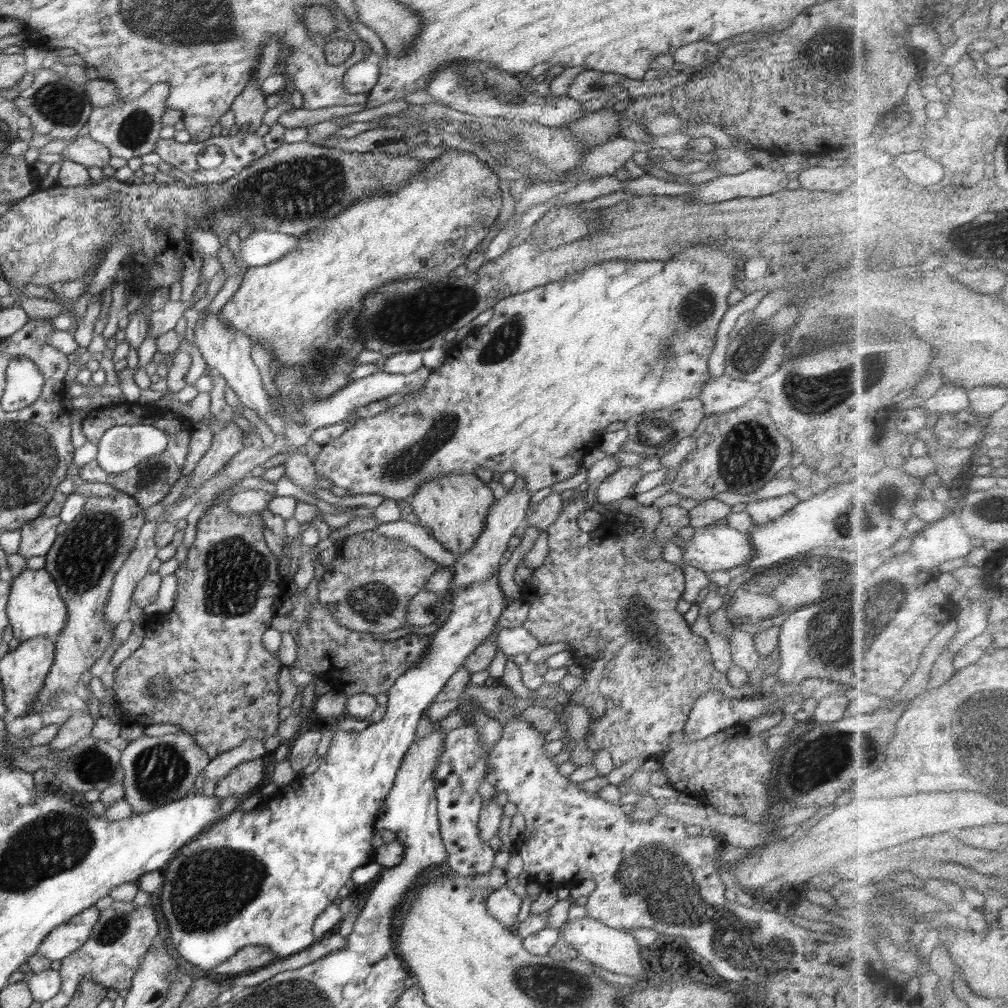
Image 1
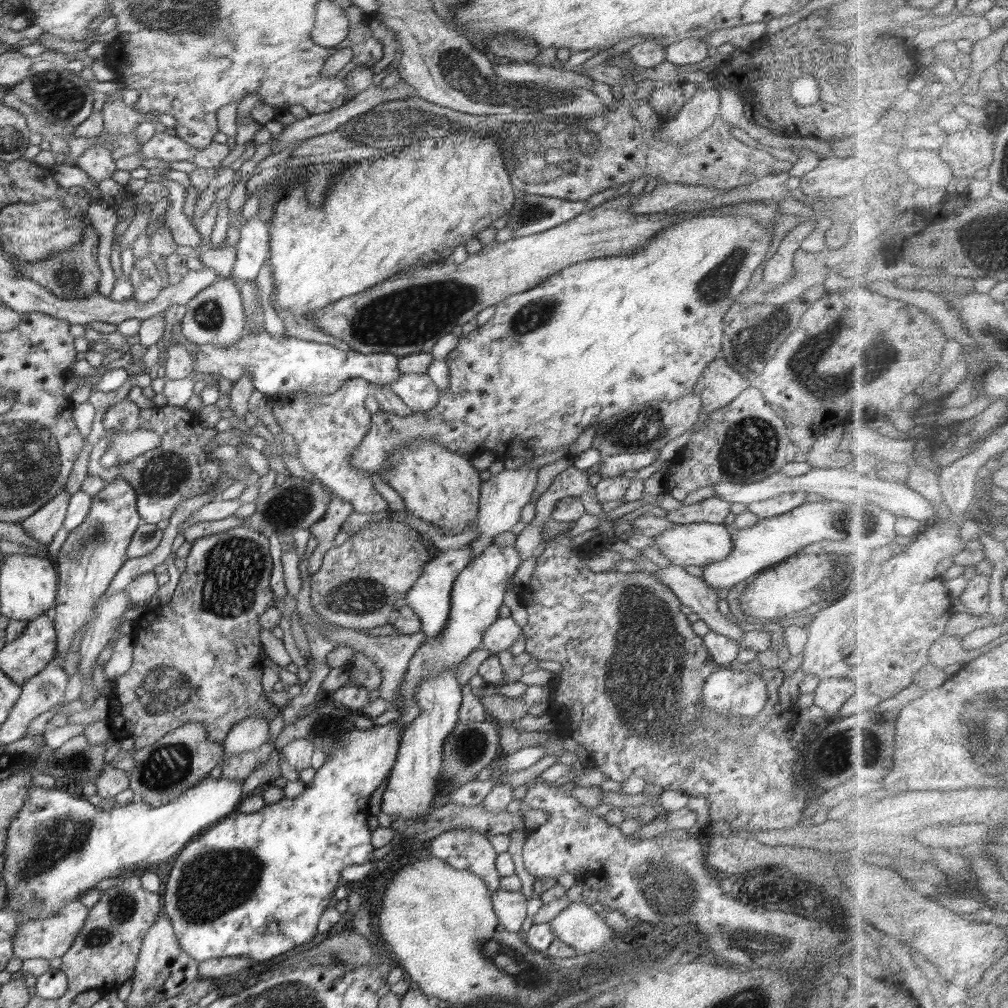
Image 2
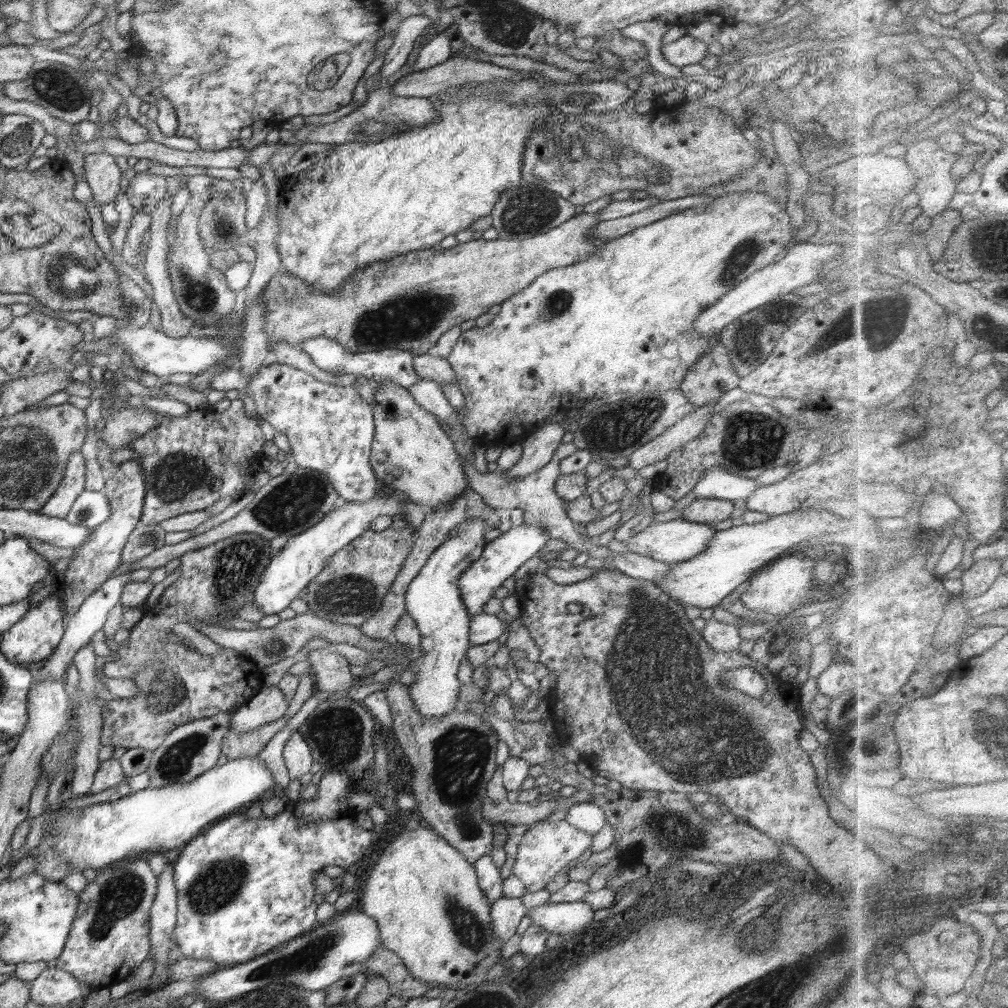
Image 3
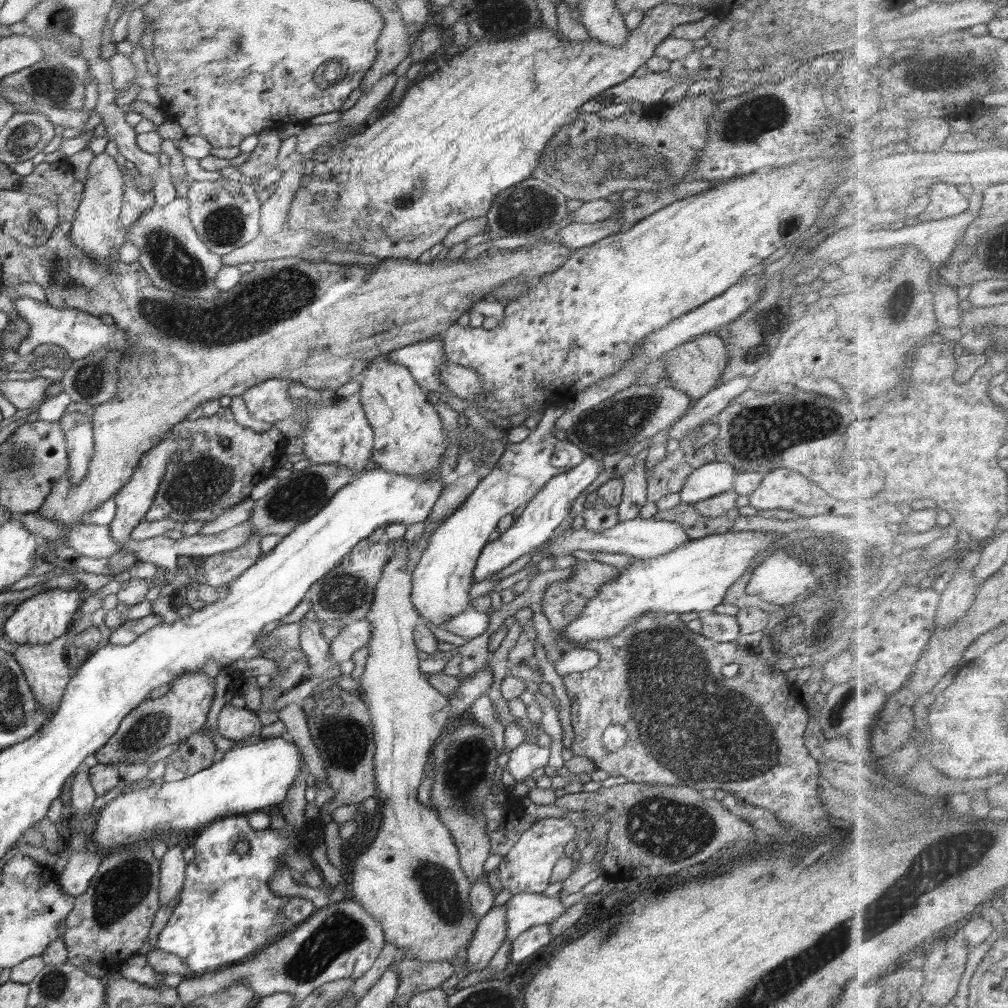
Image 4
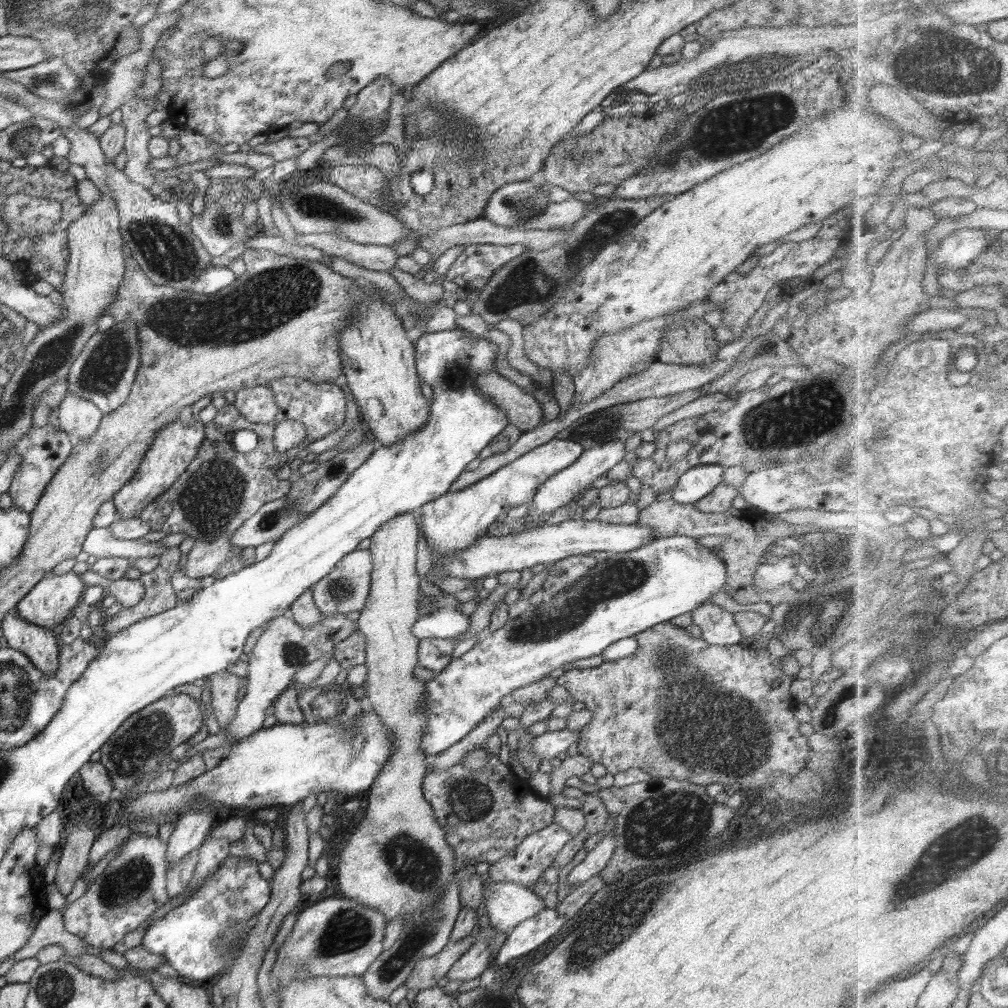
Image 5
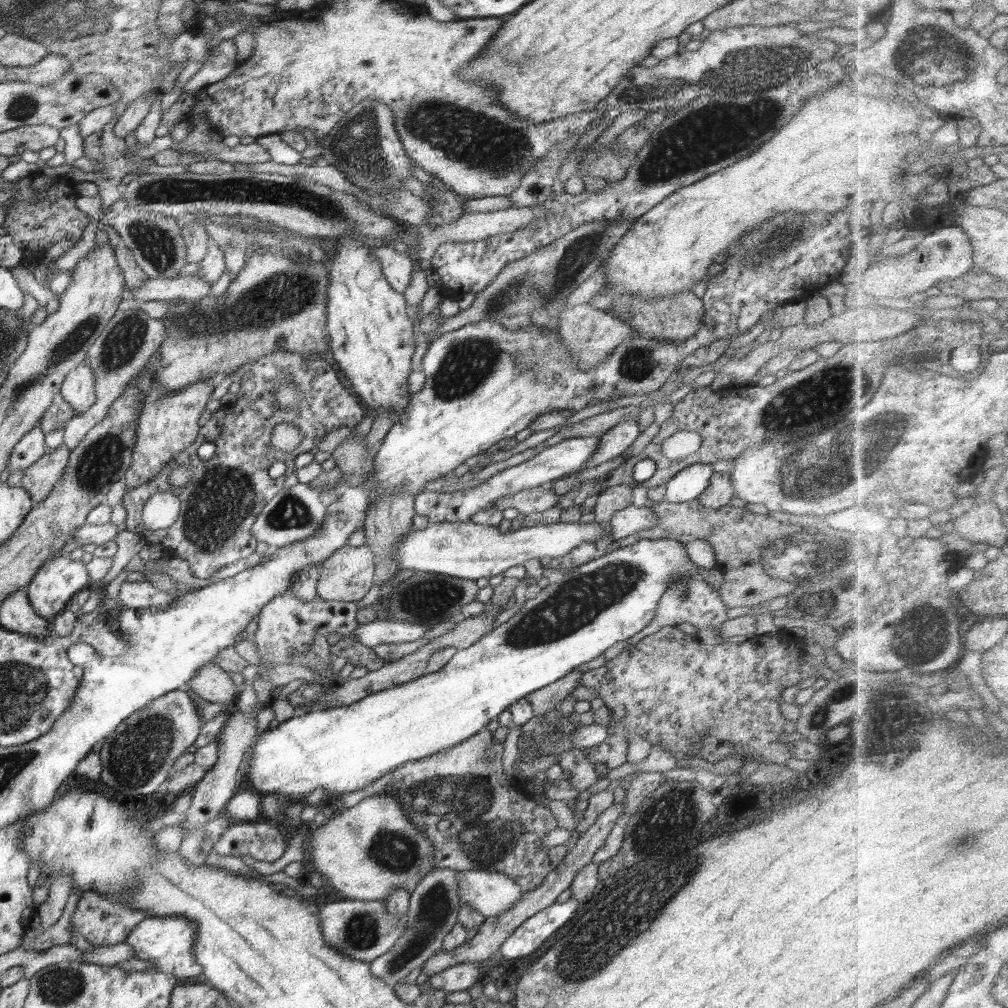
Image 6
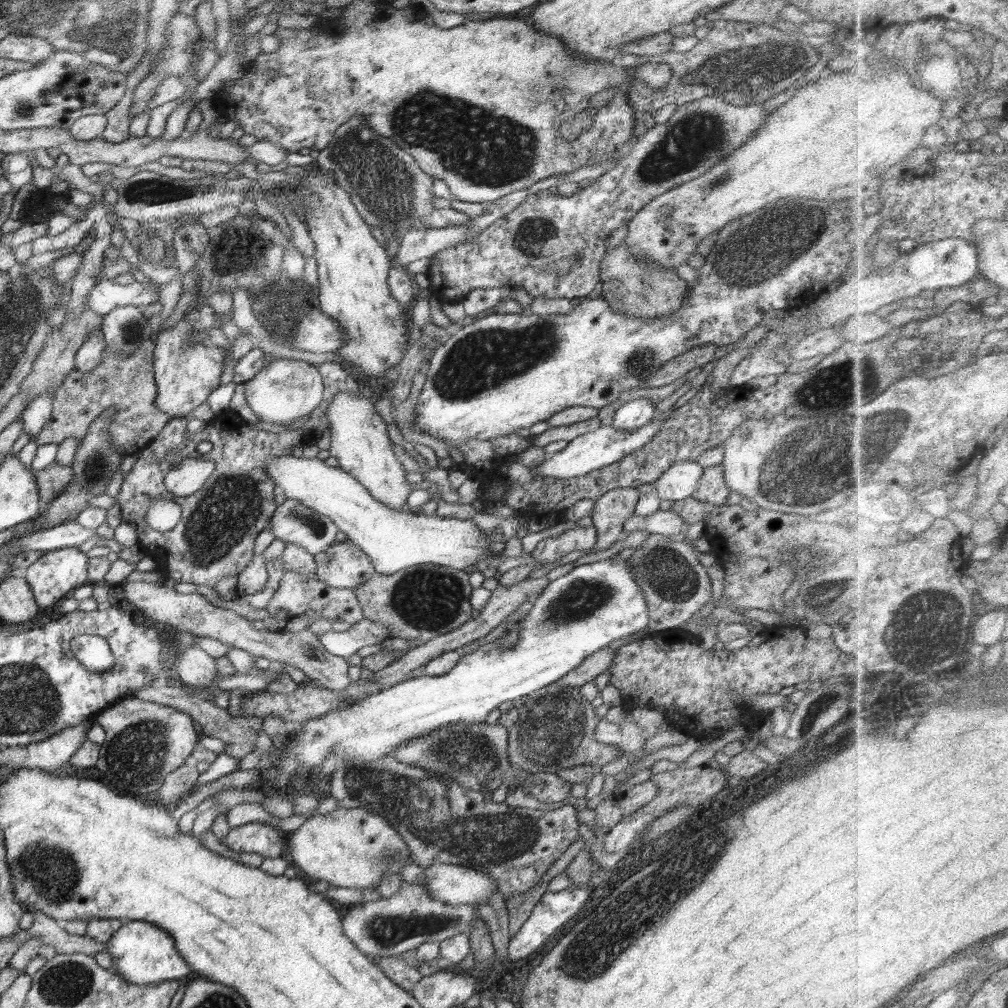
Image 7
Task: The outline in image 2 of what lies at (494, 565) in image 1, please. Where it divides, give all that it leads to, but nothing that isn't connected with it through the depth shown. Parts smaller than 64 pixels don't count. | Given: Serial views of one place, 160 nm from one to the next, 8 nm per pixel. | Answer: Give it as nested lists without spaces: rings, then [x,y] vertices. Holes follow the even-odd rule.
[[[526,460],[522,465],[515,467],[514,470],[506,470],[491,476],[488,481],[482,481],[480,484],[480,501],[478,501],[478,517],[476,524],[480,529],[480,536],[473,542],[474,554],[472,561],[478,555],[482,555],[488,547],[494,545],[494,539],[504,532],[511,532],[512,528],[520,521],[522,509],[532,500],[532,492],[534,492],[537,484],[536,477],[538,473],[536,469],[528,469],[528,465],[532,460]]]

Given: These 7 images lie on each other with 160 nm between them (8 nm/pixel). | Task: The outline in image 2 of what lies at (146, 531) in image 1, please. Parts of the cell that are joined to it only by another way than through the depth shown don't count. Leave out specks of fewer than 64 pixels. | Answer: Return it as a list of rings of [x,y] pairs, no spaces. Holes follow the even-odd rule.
[[[125,590],[106,597],[97,606],[97,617],[82,638],[79,646],[81,661],[78,673],[86,678],[82,683],[82,695],[80,697],[85,702],[85,708],[90,707],[97,699],[96,689],[92,685],[91,666],[97,660],[100,652],[106,649],[110,643],[112,635],[118,630],[118,622],[122,618],[122,614],[129,608],[129,596]]]

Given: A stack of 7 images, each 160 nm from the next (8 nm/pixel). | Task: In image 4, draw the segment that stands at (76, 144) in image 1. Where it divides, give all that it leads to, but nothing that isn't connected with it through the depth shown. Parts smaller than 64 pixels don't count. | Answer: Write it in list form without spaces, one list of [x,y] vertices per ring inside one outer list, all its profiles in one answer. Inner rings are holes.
[[[106,152],[95,155],[88,166],[88,175],[83,182],[83,199],[78,205],[76,216],[69,232],[70,240],[85,253],[93,254],[101,263],[111,263],[111,253],[127,240],[126,229],[120,224],[123,205],[125,177],[115,158]]]

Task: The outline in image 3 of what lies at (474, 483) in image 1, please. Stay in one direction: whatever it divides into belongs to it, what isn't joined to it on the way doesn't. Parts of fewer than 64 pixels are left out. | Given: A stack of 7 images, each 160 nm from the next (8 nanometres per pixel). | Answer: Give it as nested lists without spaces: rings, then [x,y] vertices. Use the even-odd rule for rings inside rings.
[[[382,382],[380,389],[375,392],[371,404],[374,417],[375,435],[371,444],[370,464],[381,487],[400,491],[408,501],[421,505],[425,509],[434,509],[460,497],[469,488],[469,480],[464,472],[463,459],[454,449],[452,439],[440,427],[438,418],[424,410],[409,393],[393,382]]]

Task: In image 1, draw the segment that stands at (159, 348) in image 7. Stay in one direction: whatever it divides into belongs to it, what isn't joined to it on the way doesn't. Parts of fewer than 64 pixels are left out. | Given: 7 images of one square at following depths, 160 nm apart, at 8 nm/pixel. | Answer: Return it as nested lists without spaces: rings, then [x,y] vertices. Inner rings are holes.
[[[116,492],[114,497],[88,498],[80,515],[68,526],[62,537],[55,542],[46,557],[44,569],[52,576],[58,585],[60,596],[65,600],[67,608],[66,627],[62,629],[58,641],[55,643],[55,657],[50,672],[46,675],[43,687],[40,690],[37,708],[49,704],[57,694],[65,692],[81,693],[82,674],[89,670],[92,664],[104,654],[112,645],[115,626],[108,626],[105,621],[105,604],[107,603],[110,589],[118,570],[128,560],[141,532],[142,526],[147,522],[142,506],[126,492]]]

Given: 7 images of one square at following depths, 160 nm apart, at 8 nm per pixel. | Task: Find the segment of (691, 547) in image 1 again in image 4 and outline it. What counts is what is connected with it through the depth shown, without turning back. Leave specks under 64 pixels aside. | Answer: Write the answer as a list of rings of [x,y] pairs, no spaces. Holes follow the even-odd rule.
[[[638,517],[635,520],[619,522],[619,524],[600,533],[588,531],[584,526],[580,530],[572,530],[571,527],[557,538],[554,538],[554,536],[548,538],[548,541],[542,547],[538,547],[531,555],[534,556],[540,551],[544,558],[553,558],[555,560],[563,556],[572,556],[572,552],[582,550],[588,553],[624,554],[634,560],[650,559],[669,554],[671,550],[676,550],[690,540],[684,528],[680,524],[676,524],[676,522],[663,522],[653,518],[642,520]]]

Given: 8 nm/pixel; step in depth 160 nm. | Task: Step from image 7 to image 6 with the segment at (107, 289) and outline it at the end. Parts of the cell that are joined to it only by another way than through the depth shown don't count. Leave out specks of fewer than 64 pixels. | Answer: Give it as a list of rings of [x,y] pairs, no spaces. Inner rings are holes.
[[[180,275],[173,279],[149,278],[139,288],[129,289],[136,301],[195,301],[209,296],[213,284],[206,281],[198,275]]]

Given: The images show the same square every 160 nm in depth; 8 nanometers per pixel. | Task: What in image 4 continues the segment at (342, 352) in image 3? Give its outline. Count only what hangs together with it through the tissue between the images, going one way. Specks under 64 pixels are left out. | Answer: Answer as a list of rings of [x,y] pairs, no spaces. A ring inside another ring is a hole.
[[[442,334],[431,338],[428,342],[416,342],[410,346],[390,351],[385,354],[389,362],[397,362],[405,366],[414,380],[426,391],[441,392],[443,384],[437,370],[448,361],[443,350]]]

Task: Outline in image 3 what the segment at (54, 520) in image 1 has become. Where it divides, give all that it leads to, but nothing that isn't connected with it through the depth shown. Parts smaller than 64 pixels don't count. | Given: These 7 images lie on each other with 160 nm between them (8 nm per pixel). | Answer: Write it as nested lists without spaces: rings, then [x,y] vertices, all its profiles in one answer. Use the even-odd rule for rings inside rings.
[[[80,451],[75,452],[69,458],[58,489],[54,491],[52,498],[38,512],[48,517],[66,519],[76,498],[82,494],[82,491],[86,490],[86,467],[85,456]]]

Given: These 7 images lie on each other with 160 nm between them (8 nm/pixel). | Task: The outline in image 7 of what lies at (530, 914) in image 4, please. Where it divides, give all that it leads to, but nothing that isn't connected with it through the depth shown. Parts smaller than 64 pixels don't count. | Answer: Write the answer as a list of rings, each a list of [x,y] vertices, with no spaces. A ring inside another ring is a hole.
[[[433,864],[424,870],[424,886],[430,896],[452,906],[469,904],[477,908],[493,892],[497,892],[492,878],[471,868],[456,864]]]

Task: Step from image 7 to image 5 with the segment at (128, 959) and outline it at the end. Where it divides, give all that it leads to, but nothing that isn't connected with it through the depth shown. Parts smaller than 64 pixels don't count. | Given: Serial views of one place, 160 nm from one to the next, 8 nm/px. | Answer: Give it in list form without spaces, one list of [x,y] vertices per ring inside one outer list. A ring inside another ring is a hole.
[[[228,855],[189,899],[150,925],[141,945],[151,953],[165,956],[178,976],[208,983],[217,979],[224,967],[230,967],[235,958],[234,950],[221,953],[217,945],[223,932],[229,926],[245,924],[269,901],[271,889],[260,875],[258,864],[259,861],[250,857]]]

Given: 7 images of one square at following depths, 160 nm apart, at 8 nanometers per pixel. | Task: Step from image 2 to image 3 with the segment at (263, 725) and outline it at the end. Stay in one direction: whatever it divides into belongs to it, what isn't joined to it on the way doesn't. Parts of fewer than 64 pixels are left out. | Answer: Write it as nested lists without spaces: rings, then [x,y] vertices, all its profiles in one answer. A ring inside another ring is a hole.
[[[263,685],[246,704],[231,713],[229,726],[238,734],[250,732],[259,726],[284,717],[288,704],[290,701],[279,686]]]

